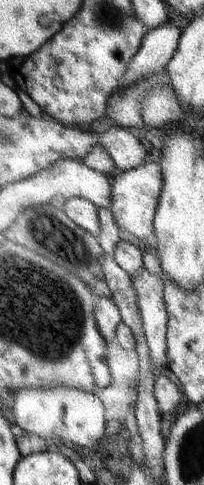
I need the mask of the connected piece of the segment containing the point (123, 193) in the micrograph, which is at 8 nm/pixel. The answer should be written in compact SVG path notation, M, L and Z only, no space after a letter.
M146 161L140 167L121 171L120 175L110 177L111 179L111 212L114 219L123 234L134 235L138 237L142 248L153 249L155 247L153 230L154 218L157 212L158 198L163 188L163 179L161 176L161 165L158 161Z

